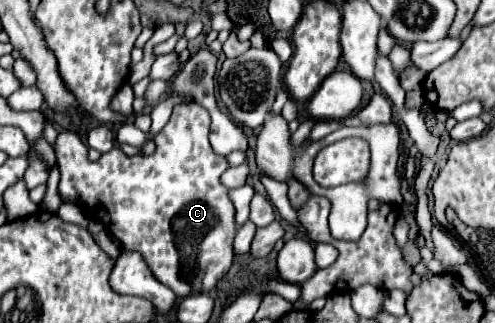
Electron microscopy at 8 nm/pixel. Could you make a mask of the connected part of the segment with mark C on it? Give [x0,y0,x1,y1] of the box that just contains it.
[55,102,237,298]

